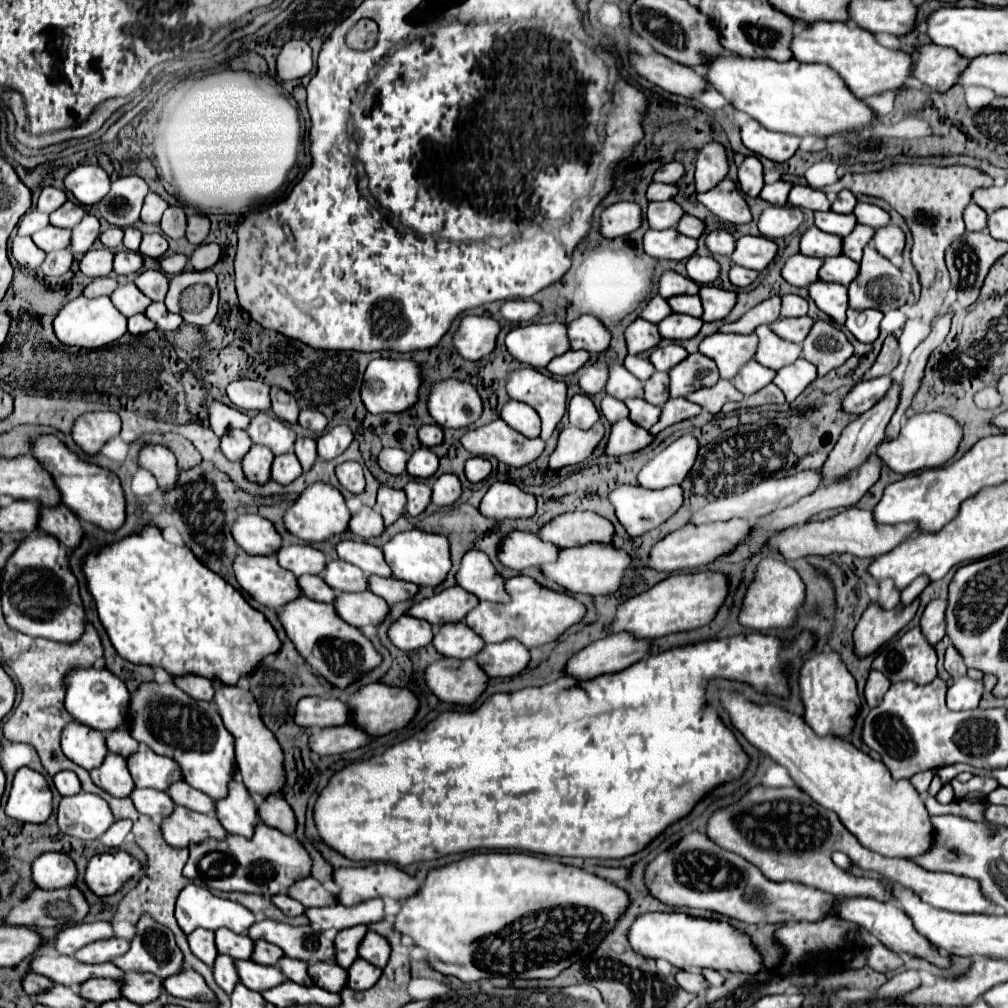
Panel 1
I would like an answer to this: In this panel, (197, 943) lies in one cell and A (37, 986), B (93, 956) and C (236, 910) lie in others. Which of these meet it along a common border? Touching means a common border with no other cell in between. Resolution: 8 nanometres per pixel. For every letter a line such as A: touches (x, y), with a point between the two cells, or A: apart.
A: apart
B: apart
C: touches (201, 928)

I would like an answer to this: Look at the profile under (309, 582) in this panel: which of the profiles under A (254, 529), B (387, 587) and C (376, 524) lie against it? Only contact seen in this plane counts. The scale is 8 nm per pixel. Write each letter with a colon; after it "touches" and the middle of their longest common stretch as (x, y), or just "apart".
A: apart
B: apart
C: apart

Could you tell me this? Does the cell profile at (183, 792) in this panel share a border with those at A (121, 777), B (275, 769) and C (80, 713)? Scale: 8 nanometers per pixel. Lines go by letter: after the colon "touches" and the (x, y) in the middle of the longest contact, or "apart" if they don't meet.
A: apart
B: apart
C: apart

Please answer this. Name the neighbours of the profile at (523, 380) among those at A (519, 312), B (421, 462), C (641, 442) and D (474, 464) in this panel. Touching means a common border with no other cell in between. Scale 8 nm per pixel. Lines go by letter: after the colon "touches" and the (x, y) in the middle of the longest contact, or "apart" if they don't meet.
A: apart
B: apart
C: apart
D: apart

